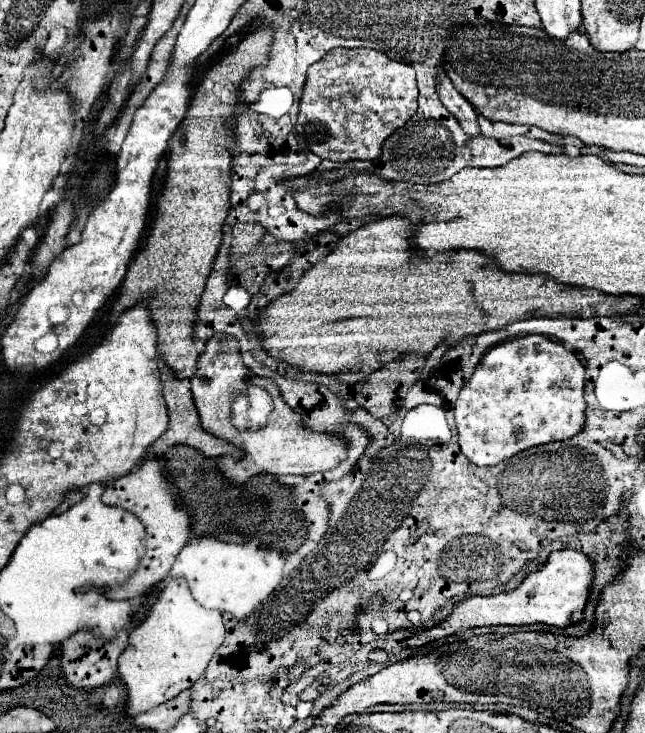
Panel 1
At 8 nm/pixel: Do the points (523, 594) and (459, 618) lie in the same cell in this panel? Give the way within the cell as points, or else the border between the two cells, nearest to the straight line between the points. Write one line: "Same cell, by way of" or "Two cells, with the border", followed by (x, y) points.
Same cell, by way of (492, 607)

